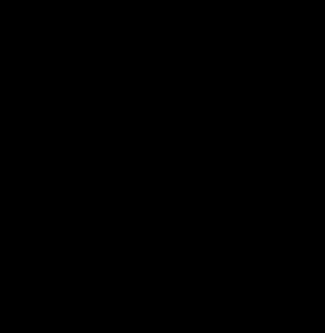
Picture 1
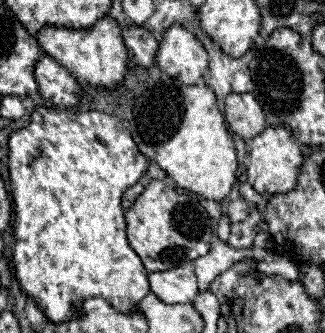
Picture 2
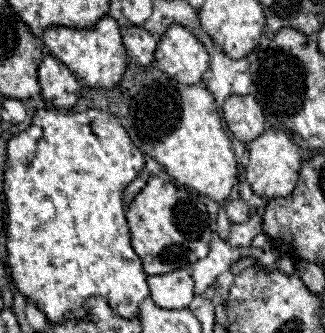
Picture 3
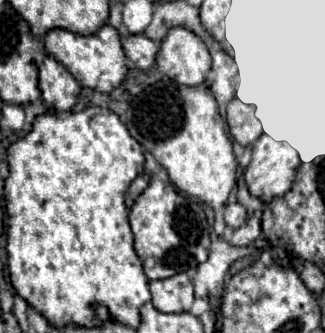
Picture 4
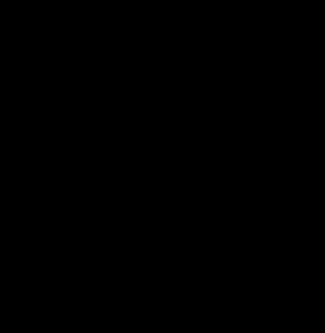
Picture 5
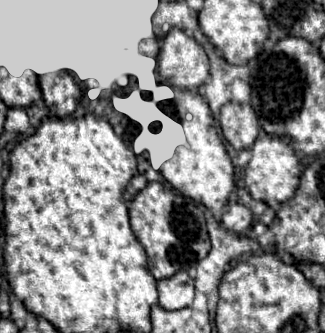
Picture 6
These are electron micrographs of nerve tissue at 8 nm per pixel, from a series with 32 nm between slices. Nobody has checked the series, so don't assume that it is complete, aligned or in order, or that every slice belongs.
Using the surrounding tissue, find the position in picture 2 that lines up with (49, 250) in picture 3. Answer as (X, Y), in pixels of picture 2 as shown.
(53, 252)

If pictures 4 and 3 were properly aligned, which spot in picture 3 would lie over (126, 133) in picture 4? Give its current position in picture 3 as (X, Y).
(126, 140)

